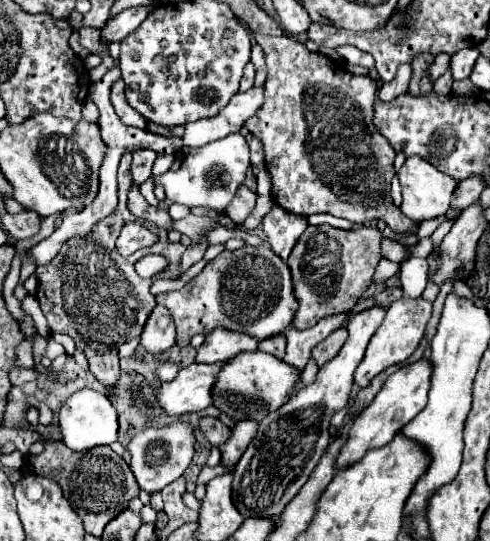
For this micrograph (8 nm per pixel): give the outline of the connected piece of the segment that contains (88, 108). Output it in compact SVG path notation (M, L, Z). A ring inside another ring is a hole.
M87 98L82 107L82 117L89 121L98 123L99 111L96 105Z

